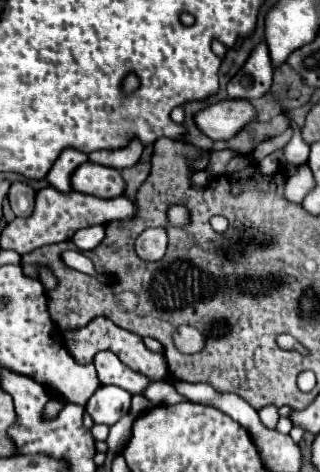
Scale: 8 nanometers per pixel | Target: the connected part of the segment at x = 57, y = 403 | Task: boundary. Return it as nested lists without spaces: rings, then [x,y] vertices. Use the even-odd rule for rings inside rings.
[[[51,399],[51,401],[45,405],[45,409],[43,409],[43,417],[45,417],[45,419],[53,419],[53,417],[57,417],[57,413],[63,409],[65,403],[67,403],[67,401]]]

